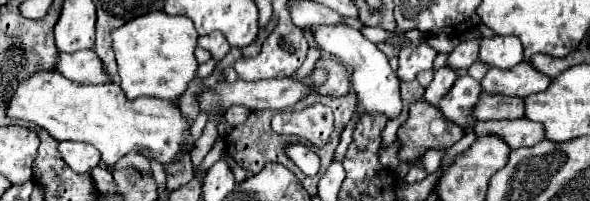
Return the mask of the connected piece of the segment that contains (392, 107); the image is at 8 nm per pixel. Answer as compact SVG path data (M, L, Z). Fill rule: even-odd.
M324 24L324 26L310 26L310 34L314 36L314 42L318 44L320 50L340 58L344 64L354 66L354 78L352 78L352 90L356 92L358 98L357 112L340 136L333 161L342 162L345 158L349 144L352 142L354 126L360 115L365 113L386 114L388 118L398 116L402 110L402 100L400 100L400 82L394 74L394 70L388 64L388 58L376 48L376 44L368 42L358 30L348 28L346 24Z

